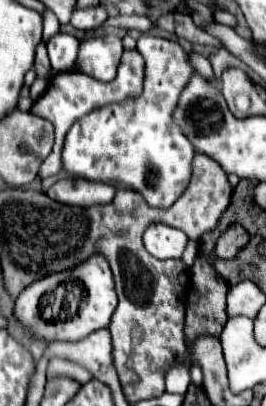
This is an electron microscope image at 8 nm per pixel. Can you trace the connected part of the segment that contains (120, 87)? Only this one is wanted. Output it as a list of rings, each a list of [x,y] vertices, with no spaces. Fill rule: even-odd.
[[[124,50],[122,52],[116,78],[110,80],[110,82],[102,82],[102,80],[92,78],[92,76],[88,76],[84,72],[78,72],[78,70],[56,72],[50,78],[46,92],[38,100],[34,100],[32,108],[30,108],[32,114],[50,120],[54,124],[54,130],[56,130],[54,150],[50,152],[50,156],[40,166],[38,176],[40,178],[48,178],[48,176],[54,176],[54,174],[58,174],[62,170],[62,146],[64,146],[64,138],[66,138],[70,126],[78,118],[82,118],[84,114],[96,110],[96,108],[102,108],[106,104],[116,104],[116,102],[124,102],[124,100],[136,98],[136,96],[142,94],[142,90],[144,90],[144,60],[142,60],[138,50]]]

